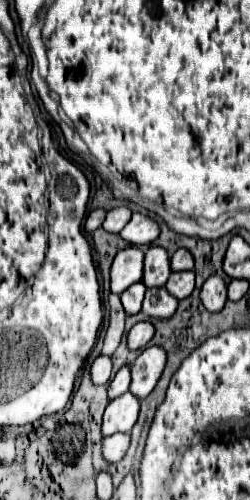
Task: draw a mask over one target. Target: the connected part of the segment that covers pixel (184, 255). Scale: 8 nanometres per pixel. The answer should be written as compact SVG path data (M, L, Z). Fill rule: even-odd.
M179 249L171 255L169 259L169 267L171 271L183 271L183 269L193 269L193 255L187 249Z

